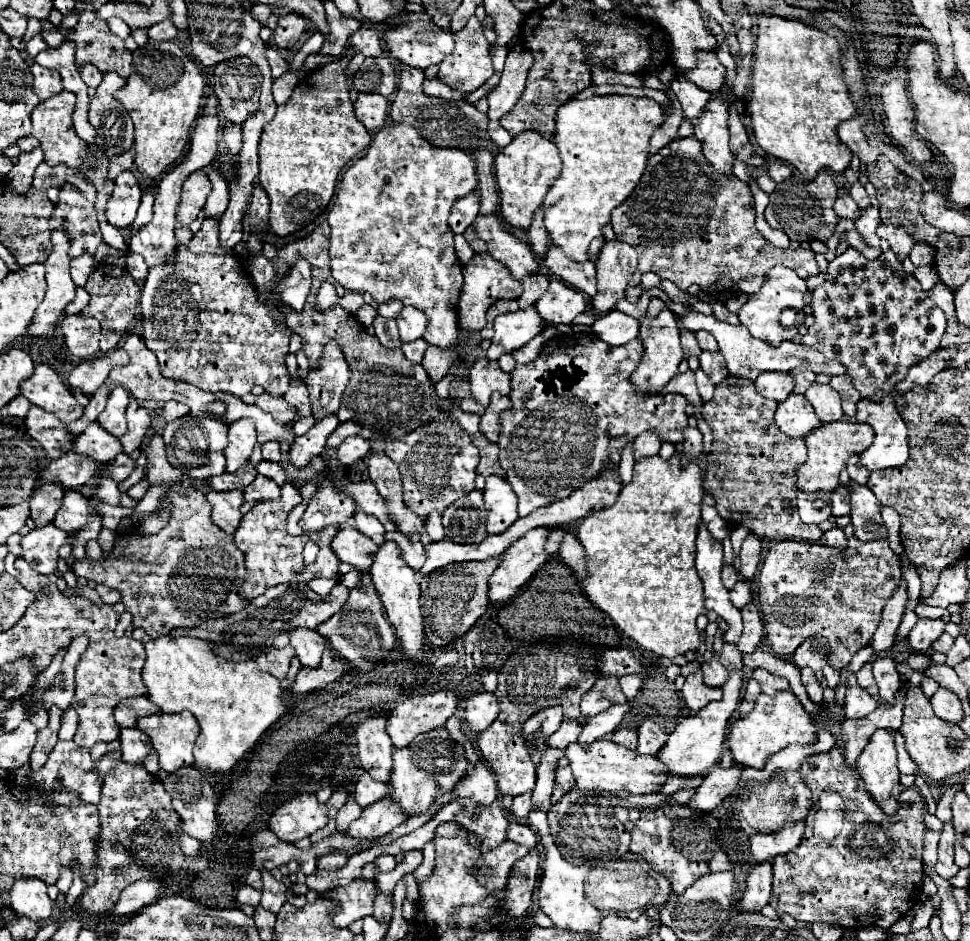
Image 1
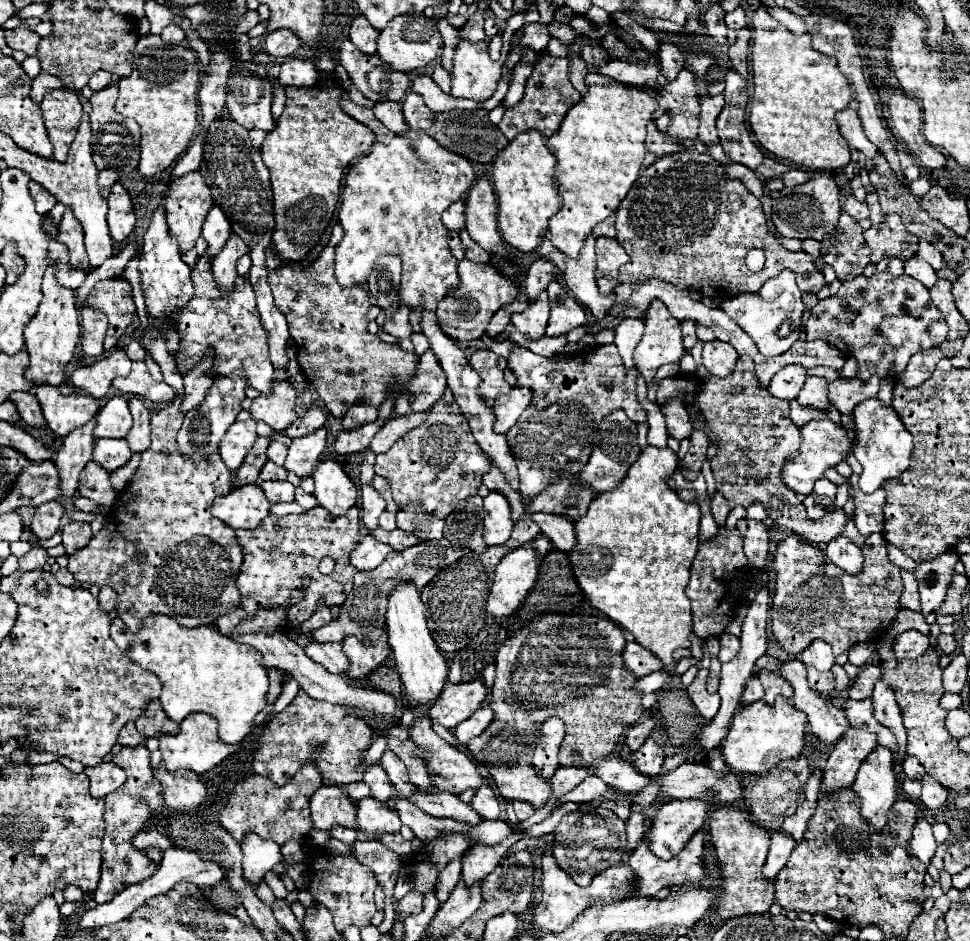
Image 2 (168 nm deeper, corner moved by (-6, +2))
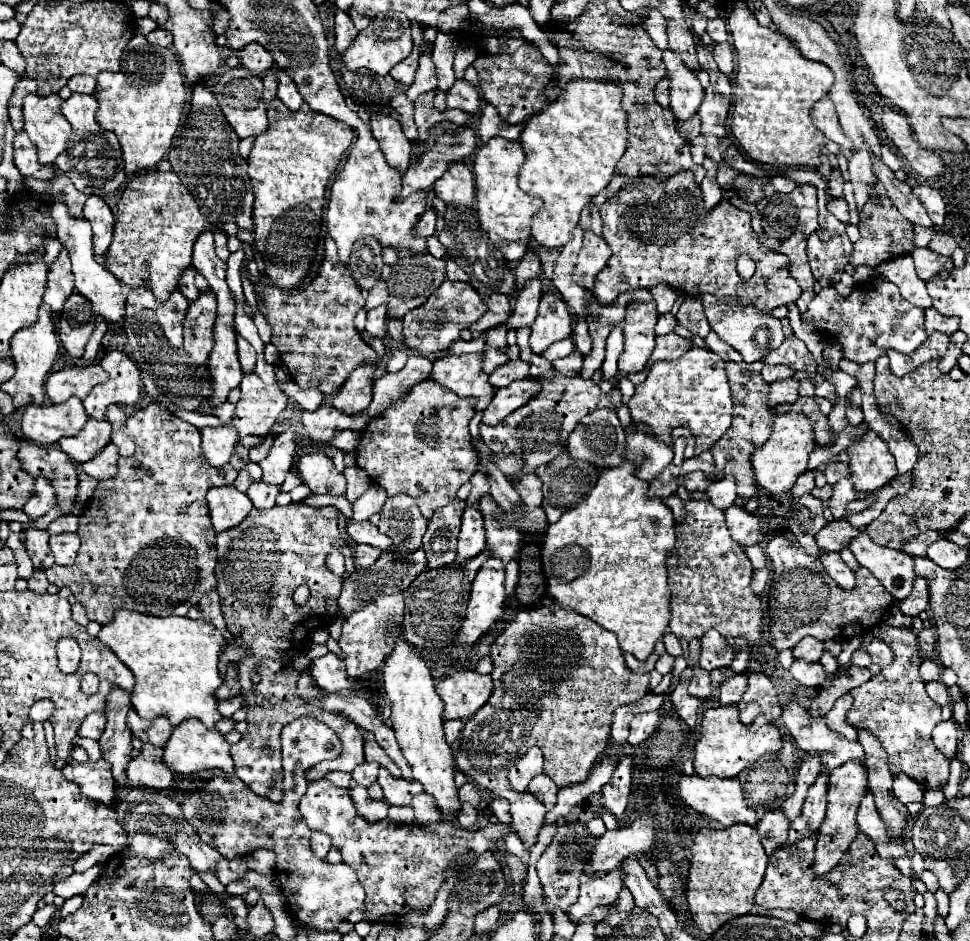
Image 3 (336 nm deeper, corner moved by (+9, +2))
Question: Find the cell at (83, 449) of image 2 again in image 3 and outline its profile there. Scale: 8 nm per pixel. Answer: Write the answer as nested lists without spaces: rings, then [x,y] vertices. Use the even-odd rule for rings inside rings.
[[[37,477],[35,479],[35,493],[29,497],[23,511],[27,511],[27,515],[35,521],[41,515],[45,515],[55,505],[55,501],[57,499],[55,499],[53,483],[47,477]]]

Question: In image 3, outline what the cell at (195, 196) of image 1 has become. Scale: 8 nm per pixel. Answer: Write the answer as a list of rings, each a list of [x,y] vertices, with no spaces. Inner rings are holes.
[[[145,171],[133,177],[117,203],[117,213],[113,243],[105,261],[107,271],[129,287],[149,279],[157,299],[165,299],[169,291],[179,287],[181,271],[191,265],[193,243],[201,231],[209,229],[209,221],[173,171]]]

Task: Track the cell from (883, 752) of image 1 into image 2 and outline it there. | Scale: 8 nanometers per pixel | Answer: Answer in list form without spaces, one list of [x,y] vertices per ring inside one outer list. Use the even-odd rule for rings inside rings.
[[[876,747],[860,765],[852,791],[860,797],[860,815],[874,827],[882,831],[886,825],[888,809],[898,799],[896,775],[892,771],[892,751],[886,747]]]

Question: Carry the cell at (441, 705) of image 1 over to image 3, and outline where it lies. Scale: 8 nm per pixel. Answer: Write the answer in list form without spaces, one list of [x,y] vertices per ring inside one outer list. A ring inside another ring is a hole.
[[[457,671],[437,683],[437,693],[445,703],[443,721],[469,719],[491,697],[491,675],[479,675],[475,671]]]

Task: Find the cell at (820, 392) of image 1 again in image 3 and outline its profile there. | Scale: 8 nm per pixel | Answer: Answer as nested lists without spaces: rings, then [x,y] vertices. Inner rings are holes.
[[[789,377],[789,379],[781,379],[777,383],[771,383],[769,389],[769,407],[781,405],[781,403],[795,403],[799,399],[799,381]]]

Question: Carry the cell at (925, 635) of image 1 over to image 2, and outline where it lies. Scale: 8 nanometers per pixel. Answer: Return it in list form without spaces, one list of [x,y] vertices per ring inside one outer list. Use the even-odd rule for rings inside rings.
[[[906,631],[902,635],[896,635],[894,639],[896,639],[896,643],[894,643],[892,651],[898,661],[900,659],[916,659],[930,647],[930,639],[918,631]]]

